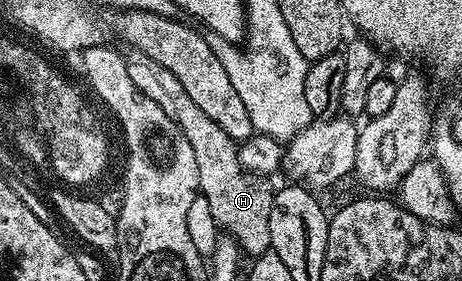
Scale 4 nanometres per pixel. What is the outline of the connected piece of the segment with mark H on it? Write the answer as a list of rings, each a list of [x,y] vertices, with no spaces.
[[[137,51],[127,52],[125,58],[128,79],[132,79],[132,83],[136,83],[136,87],[148,95],[148,99],[156,99],[156,103],[160,103],[164,115],[178,124],[178,130],[192,146],[196,155],[200,194],[208,199],[209,210],[215,216],[219,230],[233,237],[247,258],[253,259],[271,252],[270,216],[275,190],[270,189],[266,182],[269,180],[243,170],[238,158],[238,145],[228,135],[224,135],[216,119],[210,119],[204,115],[204,111],[200,111],[199,105],[188,96],[188,91],[184,91],[184,83],[180,83],[180,79],[176,79],[168,67],[160,67],[156,59],[148,59],[148,55]]]

